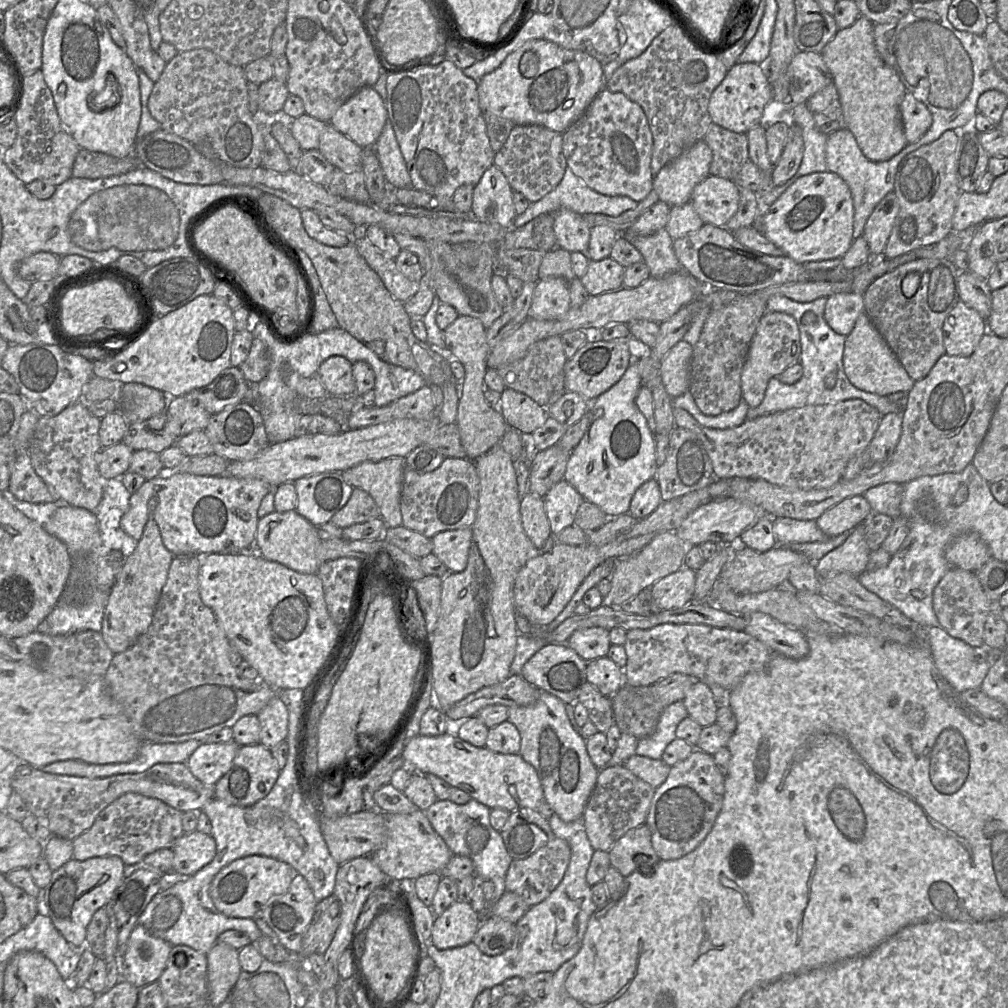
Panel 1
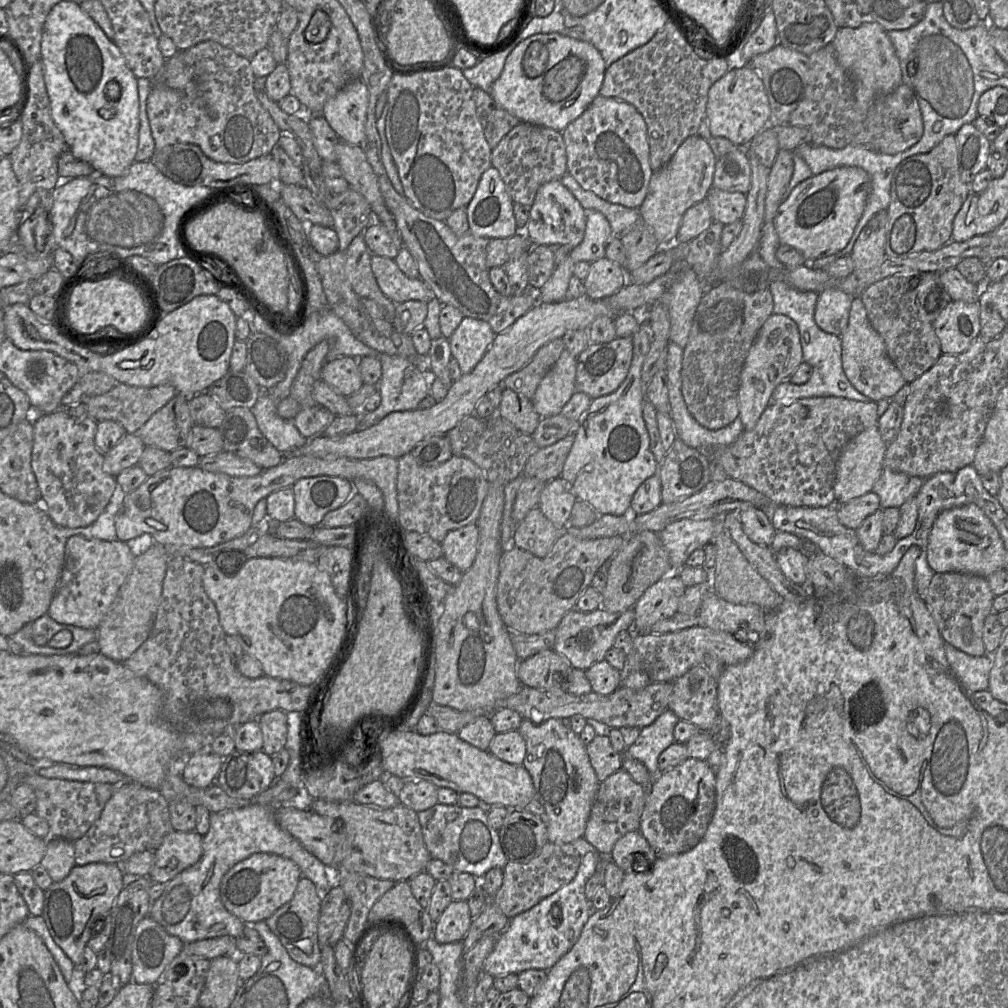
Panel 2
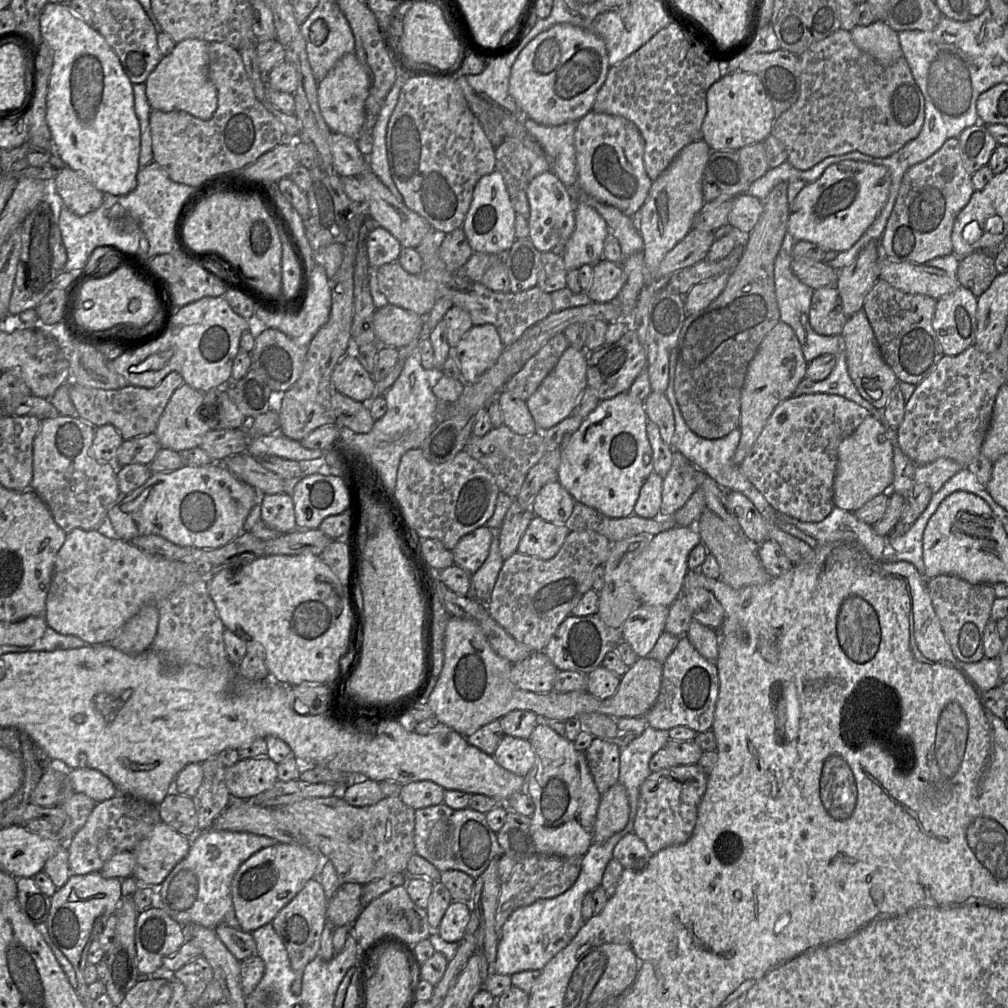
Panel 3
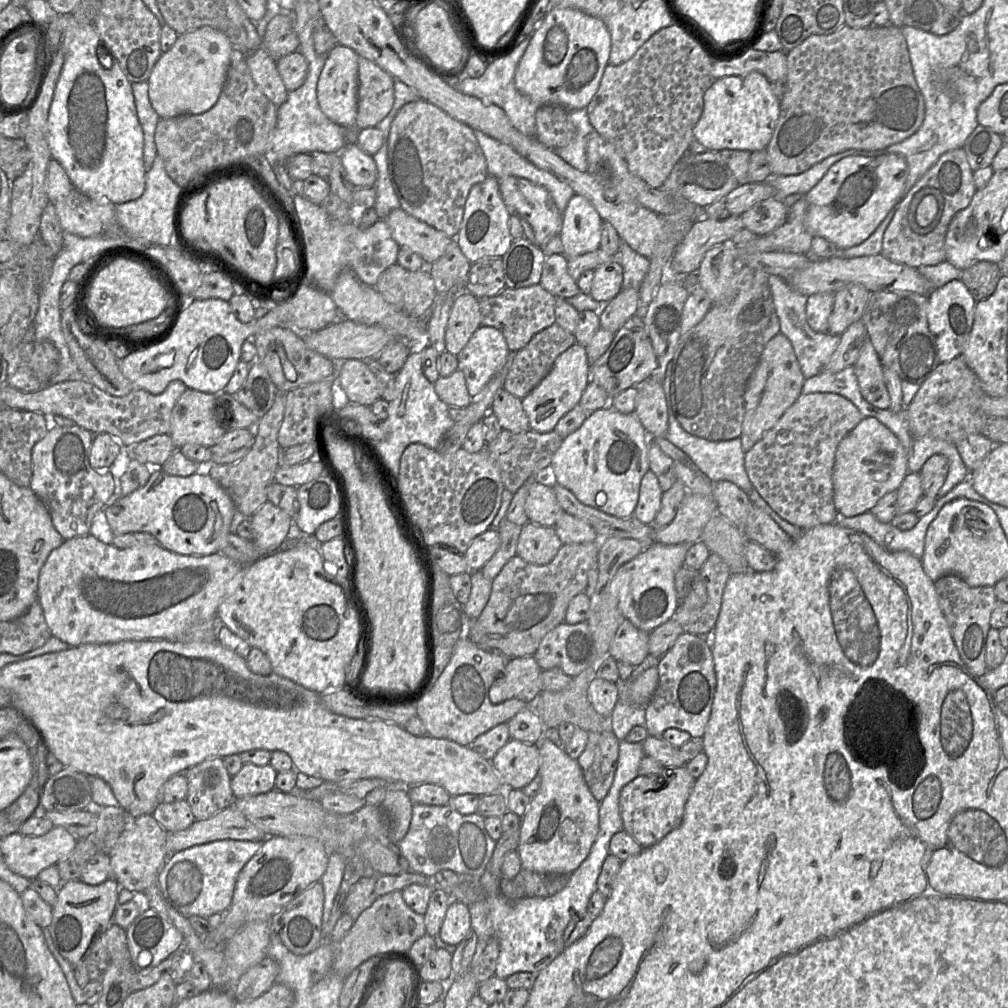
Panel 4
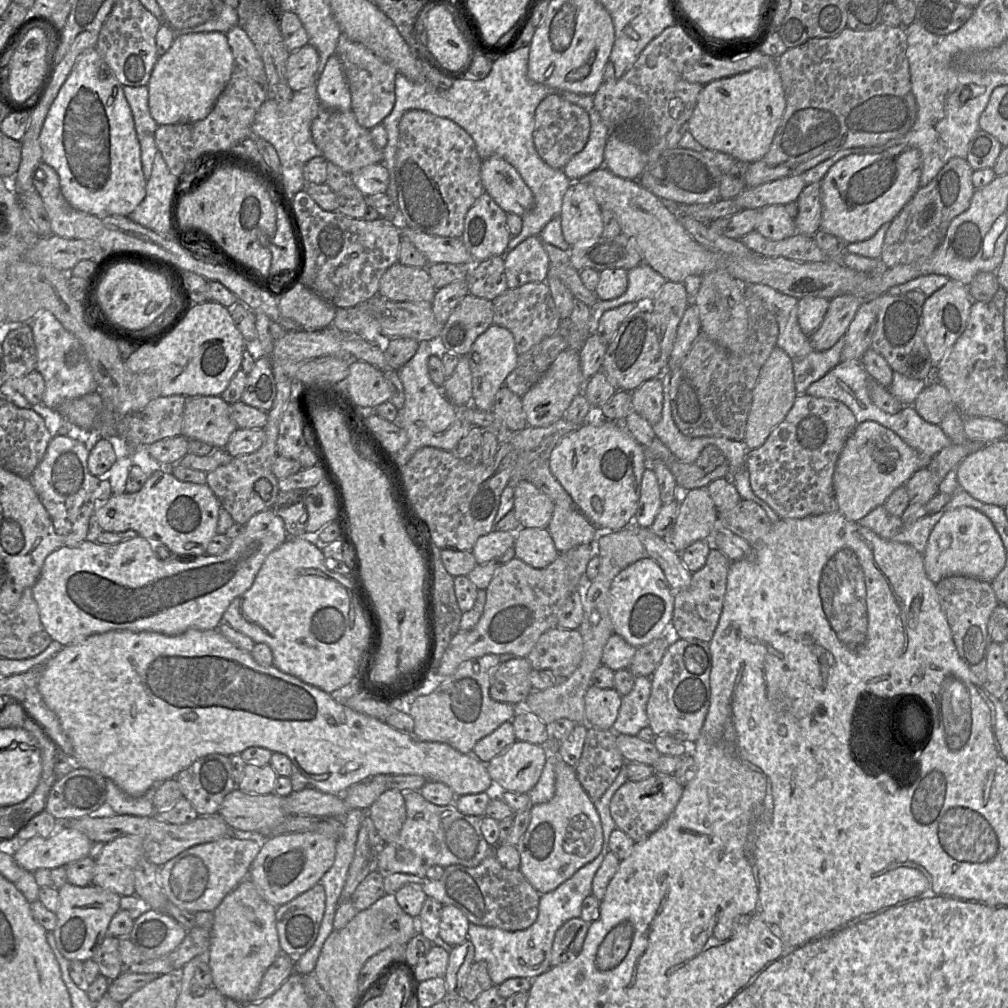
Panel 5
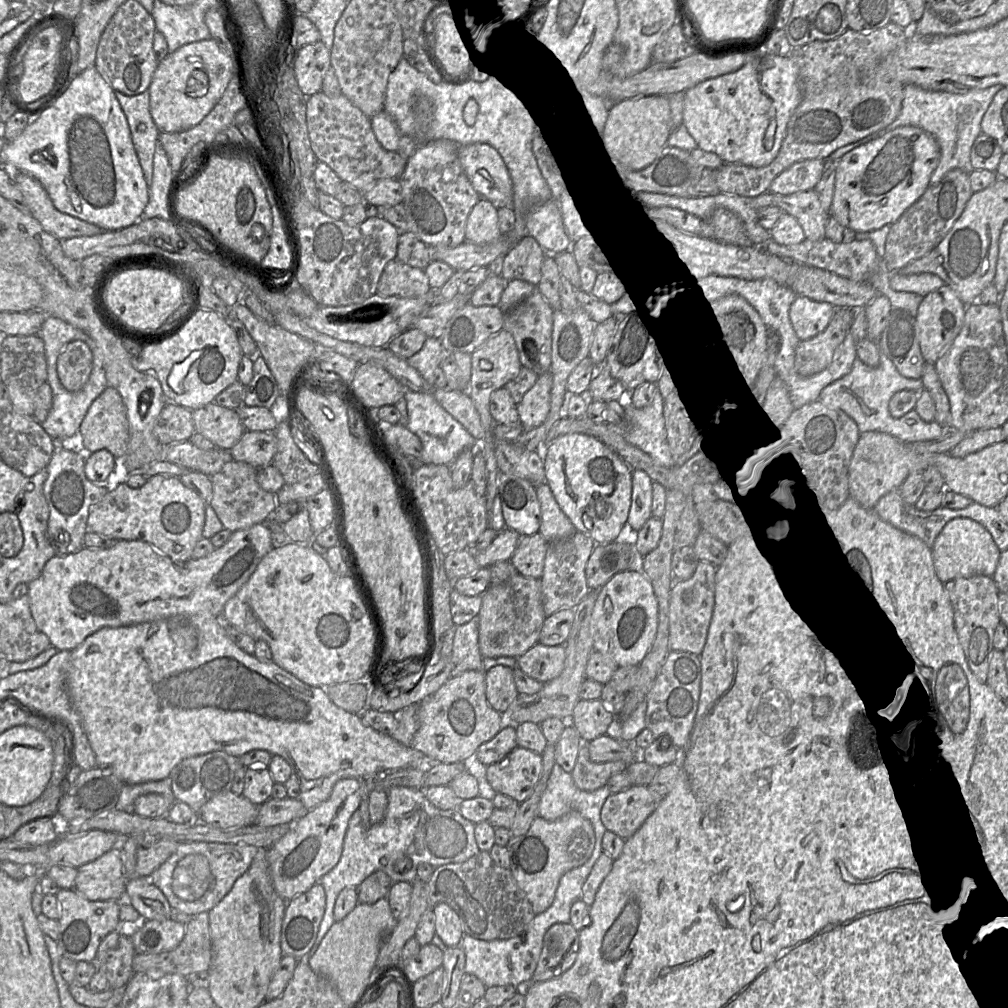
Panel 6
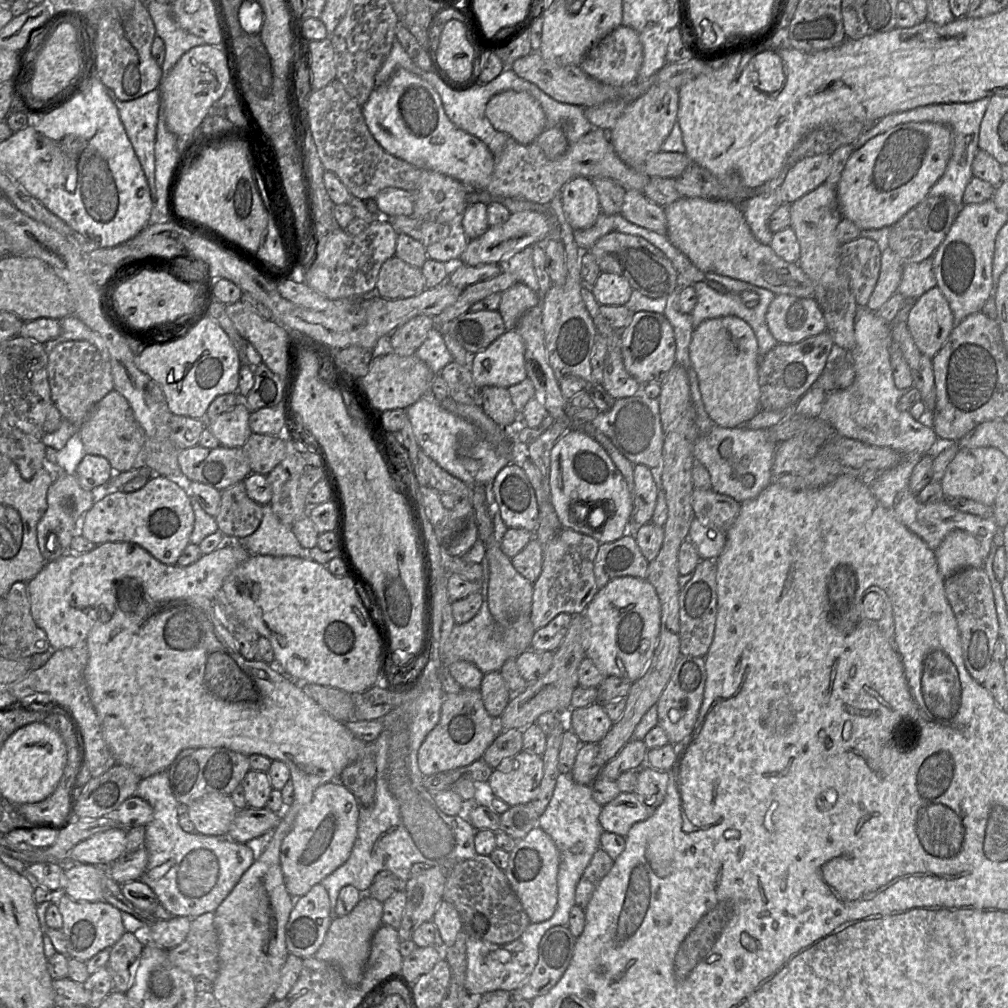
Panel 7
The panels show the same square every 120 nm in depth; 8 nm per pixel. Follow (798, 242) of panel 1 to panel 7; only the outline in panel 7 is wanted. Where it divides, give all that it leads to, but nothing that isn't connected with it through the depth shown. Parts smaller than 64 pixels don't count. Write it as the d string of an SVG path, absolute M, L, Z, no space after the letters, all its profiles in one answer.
M933 122L899 124L870 139L852 152L836 186L838 205L843 218L853 222L860 230L891 227L928 196L930 189L944 174L951 152L950 128Z

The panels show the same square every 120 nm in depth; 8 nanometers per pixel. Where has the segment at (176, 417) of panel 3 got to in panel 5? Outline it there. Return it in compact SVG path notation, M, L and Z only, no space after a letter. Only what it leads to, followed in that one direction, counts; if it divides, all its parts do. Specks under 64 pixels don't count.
M190 396L185 399L182 435L188 440L199 440L214 449L225 449L231 435L237 430L230 416L230 407L221 396Z

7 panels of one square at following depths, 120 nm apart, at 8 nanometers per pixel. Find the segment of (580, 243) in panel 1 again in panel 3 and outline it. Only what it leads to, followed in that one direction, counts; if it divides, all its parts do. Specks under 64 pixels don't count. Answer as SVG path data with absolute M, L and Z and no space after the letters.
M552 171L537 175L527 187L529 203L529 238L540 252L551 251L558 244L565 244L575 228L574 197Z

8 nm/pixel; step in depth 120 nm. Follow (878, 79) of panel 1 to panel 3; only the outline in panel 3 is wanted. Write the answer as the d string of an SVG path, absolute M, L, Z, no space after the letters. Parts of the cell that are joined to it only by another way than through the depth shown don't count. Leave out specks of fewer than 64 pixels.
M884 21L867 26L856 25L851 31L853 42L884 66L893 64L903 55L898 32Z

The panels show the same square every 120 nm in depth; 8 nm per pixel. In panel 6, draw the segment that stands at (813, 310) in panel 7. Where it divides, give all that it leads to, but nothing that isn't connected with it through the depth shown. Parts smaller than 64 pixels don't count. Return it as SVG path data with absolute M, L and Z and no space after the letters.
M797 296L791 304L789 317L797 337L803 341L822 332L829 324L835 307L828 302L818 302Z

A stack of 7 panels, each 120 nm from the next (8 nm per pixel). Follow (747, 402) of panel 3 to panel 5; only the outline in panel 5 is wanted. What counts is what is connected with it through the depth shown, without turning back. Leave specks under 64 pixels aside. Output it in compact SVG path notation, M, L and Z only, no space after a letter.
M776 346L761 368L753 390L753 400L743 440L749 450L759 448L764 444L772 430L786 417L796 396L792 360L785 351Z

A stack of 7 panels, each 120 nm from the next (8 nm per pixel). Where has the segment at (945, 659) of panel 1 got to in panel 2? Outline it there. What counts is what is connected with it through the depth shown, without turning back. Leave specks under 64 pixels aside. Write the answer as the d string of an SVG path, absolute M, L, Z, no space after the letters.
M945 642L945 653L948 663L969 694L988 690L990 671L994 666L992 655L970 656Z

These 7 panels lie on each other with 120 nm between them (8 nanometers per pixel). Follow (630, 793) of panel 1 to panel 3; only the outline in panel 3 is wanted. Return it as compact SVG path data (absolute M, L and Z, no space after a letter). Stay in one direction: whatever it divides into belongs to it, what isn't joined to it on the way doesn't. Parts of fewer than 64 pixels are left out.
M617 782L601 794L593 830L593 842L604 843L622 831L629 821L629 799L623 784Z

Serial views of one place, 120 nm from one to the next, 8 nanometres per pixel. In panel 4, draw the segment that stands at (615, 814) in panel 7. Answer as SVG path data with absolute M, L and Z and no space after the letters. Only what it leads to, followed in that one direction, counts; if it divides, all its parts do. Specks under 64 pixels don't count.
M685 766L666 767L662 772L638 776L626 784L620 793L619 806L624 831L643 848L661 841L668 833L678 828L683 820L685 805L696 779Z

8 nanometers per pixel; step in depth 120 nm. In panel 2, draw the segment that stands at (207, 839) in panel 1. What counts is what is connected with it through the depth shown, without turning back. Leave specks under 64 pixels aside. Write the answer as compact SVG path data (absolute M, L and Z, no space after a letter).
M172 830L154 850L154 864L148 877L152 882L167 883L184 869L194 865L203 853L202 838L195 830Z

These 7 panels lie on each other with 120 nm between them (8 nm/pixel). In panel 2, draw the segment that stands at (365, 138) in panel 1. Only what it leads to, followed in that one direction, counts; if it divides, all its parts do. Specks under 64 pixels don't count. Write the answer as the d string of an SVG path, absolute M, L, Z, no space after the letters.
M354 79L326 101L321 115L341 141L359 145L364 138L368 103L366 84Z

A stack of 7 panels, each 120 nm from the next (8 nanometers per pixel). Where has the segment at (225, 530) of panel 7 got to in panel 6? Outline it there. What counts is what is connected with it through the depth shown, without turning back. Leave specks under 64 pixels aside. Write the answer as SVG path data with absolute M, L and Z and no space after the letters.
M232 460L210 476L213 490L210 506L224 529L235 532L265 522L277 507L276 494L263 490L257 483L257 471L248 463Z

